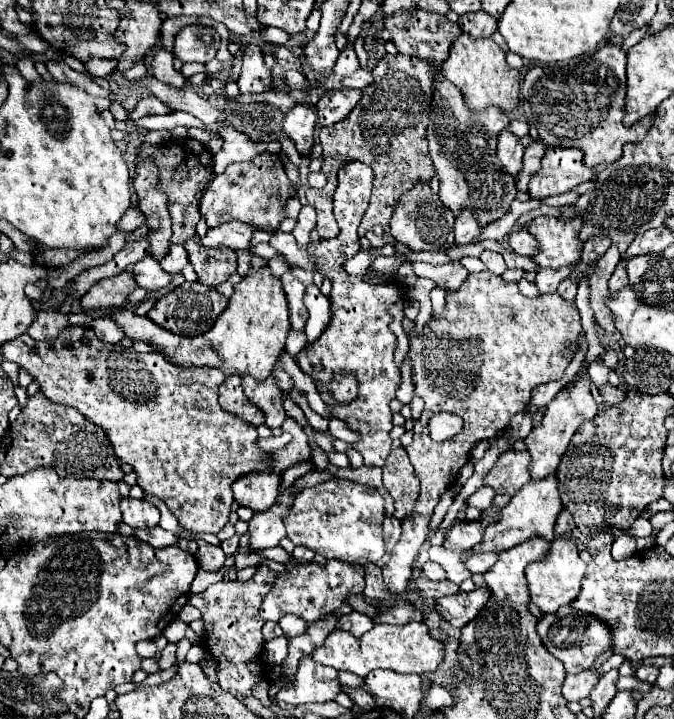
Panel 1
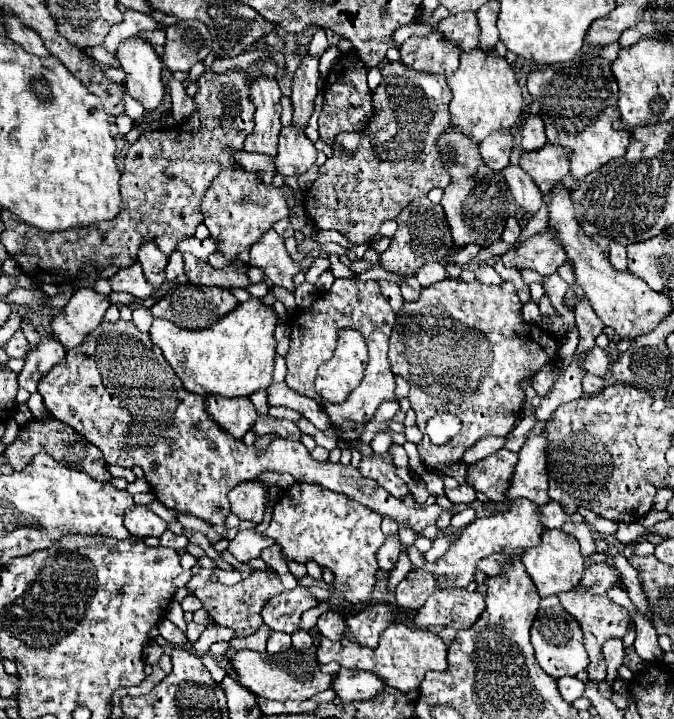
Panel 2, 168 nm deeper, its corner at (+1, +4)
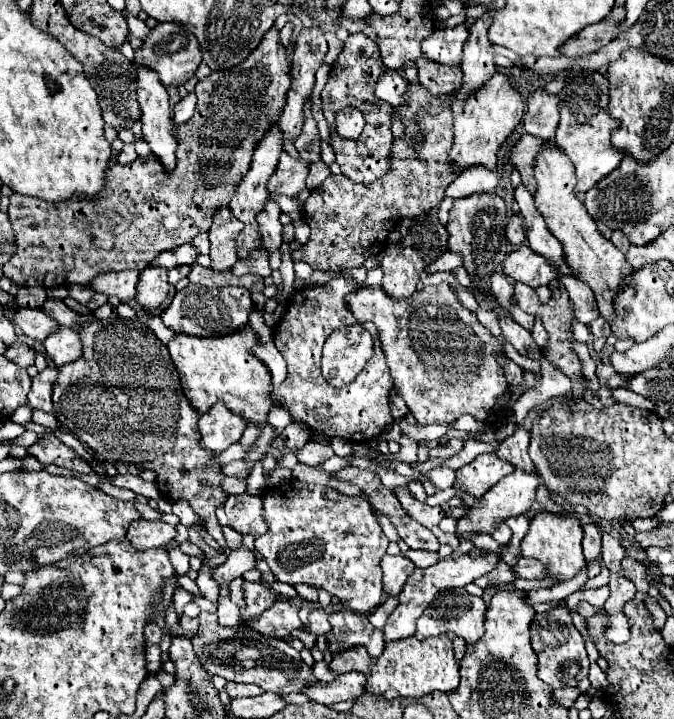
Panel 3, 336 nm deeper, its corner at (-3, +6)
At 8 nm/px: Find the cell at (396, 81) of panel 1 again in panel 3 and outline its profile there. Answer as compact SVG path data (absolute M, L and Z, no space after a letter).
M408 85L408 97L408 107L394 109L394 117L406 123L406 137L394 141L390 155L390 171L370 185L358 185L346 177L330 175L318 189L314 189L304 203L304 221L310 225L312 231L308 241L298 251L292 251L294 261L304 261L312 269L320 271L362 267L368 257L376 257L382 253L382 249L388 243L390 231L394 231L394 225L400 219L422 215L424 211L438 205L444 199L446 187L454 181L448 157L448 151L452 147L452 111L440 107L438 97L432 97L422 85Z

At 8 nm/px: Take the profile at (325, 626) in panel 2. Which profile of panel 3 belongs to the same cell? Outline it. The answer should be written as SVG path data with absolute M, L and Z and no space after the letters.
M312 609L308 623L304 625L304 629L312 635L324 635L330 631L330 623L328 623L328 613L324 609Z

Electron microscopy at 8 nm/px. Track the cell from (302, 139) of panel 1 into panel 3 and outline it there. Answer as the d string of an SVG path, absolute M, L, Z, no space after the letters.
M286 151L280 155L280 163L276 173L268 179L268 193L270 197L276 195L286 195L286 197L296 197L300 191L306 189L306 177L308 177L308 161L294 161Z

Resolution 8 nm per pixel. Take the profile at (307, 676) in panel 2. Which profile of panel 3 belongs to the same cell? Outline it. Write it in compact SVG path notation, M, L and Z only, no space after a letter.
M214 613L200 615L200 629L192 637L192 645L198 659L210 675L222 675L234 683L256 683L264 691L286 695L300 693L304 687L316 681L312 669L300 659L300 653L296 653L296 649L290 643L282 639L262 637L252 631L240 633L240 629L222 627L218 625L218 617Z

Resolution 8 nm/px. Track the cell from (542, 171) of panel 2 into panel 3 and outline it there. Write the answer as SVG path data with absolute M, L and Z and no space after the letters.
M524 133L510 151L510 163L514 165L514 169L520 171L522 185L530 193L536 191L536 179L532 177L532 167L534 167L534 157L540 153L540 149L542 149L542 139L530 133Z

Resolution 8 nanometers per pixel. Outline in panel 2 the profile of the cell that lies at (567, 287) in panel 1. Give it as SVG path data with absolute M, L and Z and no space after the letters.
M572 327L572 331L566 333L566 341L564 345L560 347L560 359L562 359L562 365L568 365L572 361L572 353L576 351L578 347L578 329Z

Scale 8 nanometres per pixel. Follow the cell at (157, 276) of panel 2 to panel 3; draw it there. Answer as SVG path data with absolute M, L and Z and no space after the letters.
M146 267L140 273L138 287L136 287L136 305L144 313L152 313L156 307L162 305L162 301L168 295L170 283L168 283L168 271L162 267Z

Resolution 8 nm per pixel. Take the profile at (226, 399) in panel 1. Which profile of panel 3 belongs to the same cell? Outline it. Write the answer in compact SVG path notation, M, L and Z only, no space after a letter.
M216 403L208 413L200 415L200 447L212 453L220 453L236 443L246 429L246 421L226 409L224 403Z

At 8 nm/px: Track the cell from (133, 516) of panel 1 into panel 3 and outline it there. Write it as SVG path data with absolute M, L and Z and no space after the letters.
M134 521L130 523L130 529L126 533L126 539L138 549L166 549L168 543L176 537L176 529L172 525L166 525L164 521Z

